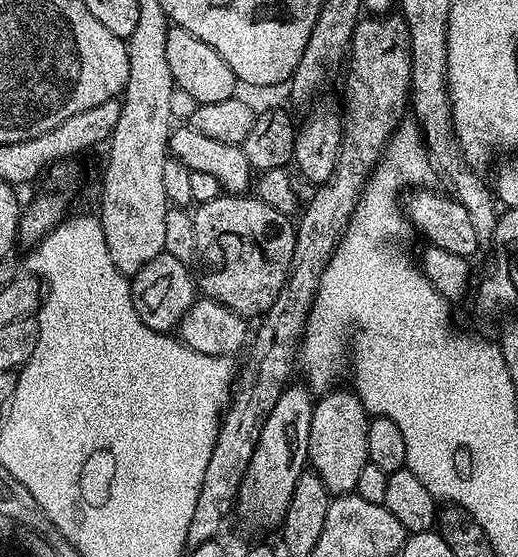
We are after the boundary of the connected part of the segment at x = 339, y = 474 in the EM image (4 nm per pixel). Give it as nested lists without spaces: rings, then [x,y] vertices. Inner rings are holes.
[[[326,392],[316,398],[311,415],[309,460],[312,472],[323,479],[325,488],[333,495],[354,492],[363,467],[369,464],[367,455],[367,427],[371,420],[356,392]]]

